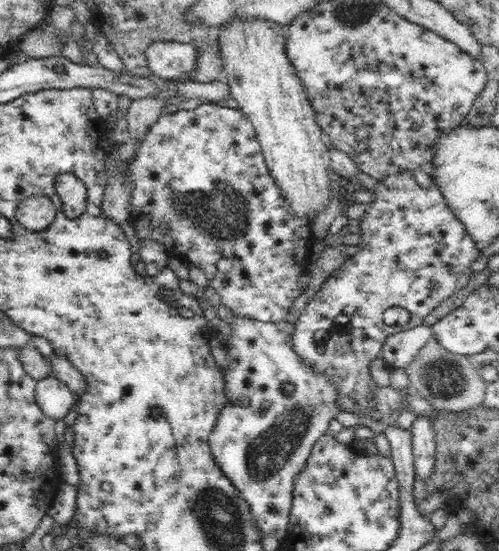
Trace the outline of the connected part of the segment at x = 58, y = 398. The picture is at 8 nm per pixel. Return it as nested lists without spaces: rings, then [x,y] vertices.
[[[50,376],[36,382],[34,395],[43,414],[55,422],[63,421],[73,408],[74,392],[65,382]]]

